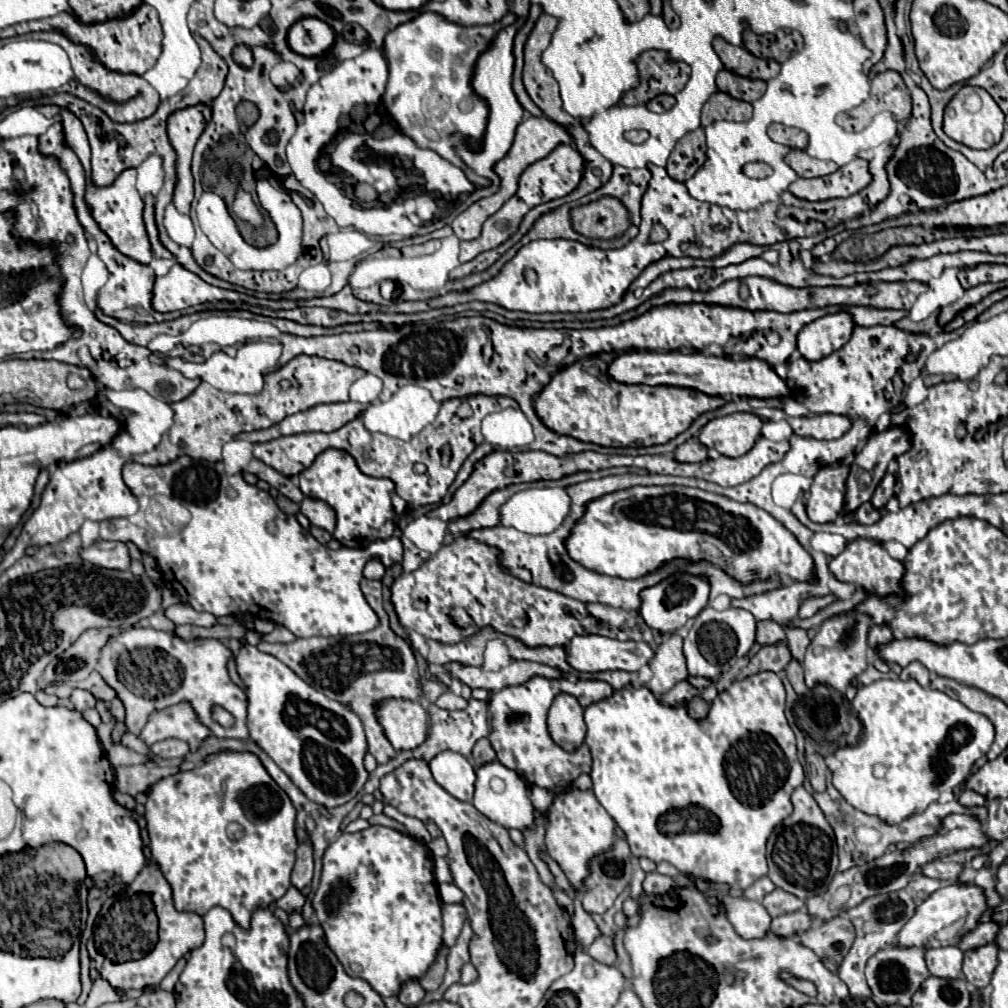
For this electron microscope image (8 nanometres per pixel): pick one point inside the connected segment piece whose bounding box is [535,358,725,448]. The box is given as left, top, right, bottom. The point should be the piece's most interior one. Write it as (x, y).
(577, 402)

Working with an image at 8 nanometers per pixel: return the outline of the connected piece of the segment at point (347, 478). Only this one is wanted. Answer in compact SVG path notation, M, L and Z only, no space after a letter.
M329 448L321 452L315 462L299 474L301 492L309 498L327 502L337 516L337 526L333 538L347 548L361 548L375 540L387 540L395 534L395 512L391 504L391 494L395 484L387 478L373 478L359 470L355 458L343 450Z

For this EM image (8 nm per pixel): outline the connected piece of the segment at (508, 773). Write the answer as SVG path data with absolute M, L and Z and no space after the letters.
M491 762L485 764L477 770L477 784L475 784L475 798L473 798L473 806L487 816L489 820L505 826L505 828L517 828L517 830L525 830L529 826L533 826L533 804L529 800L529 790L527 790L527 782L521 774L517 774L515 770L505 768L501 762Z

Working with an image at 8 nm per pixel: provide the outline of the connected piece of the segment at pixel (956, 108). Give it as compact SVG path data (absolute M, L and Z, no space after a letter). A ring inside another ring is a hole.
M963 88L959 94L953 96L949 106L945 108L943 130L955 142L961 142L973 150L987 150L1001 140L1003 124L1005 114L983 88ZM971 92L979 94L983 100L981 110L975 114L971 114L963 106L967 94Z

